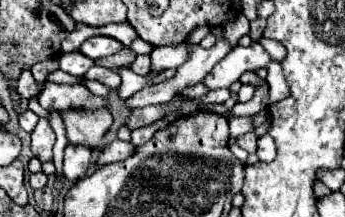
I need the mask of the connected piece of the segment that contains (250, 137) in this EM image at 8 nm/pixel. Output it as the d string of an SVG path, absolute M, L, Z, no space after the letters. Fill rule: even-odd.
M249 132L249 134L245 134L245 136L241 136L241 138L237 138L237 142L239 142L239 146L243 148L243 150L247 150L249 154L253 154L255 152L255 148L257 148L257 134L255 132Z

